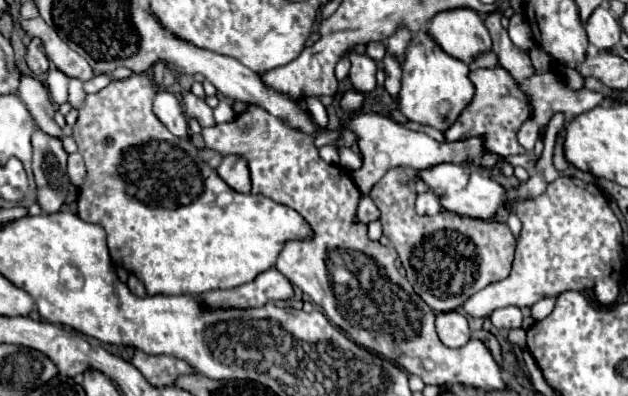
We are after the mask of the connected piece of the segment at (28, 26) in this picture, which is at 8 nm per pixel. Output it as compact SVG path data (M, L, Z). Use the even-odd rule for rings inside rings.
M42 17L30 19L30 21L22 21L22 27L28 31L30 37L42 39L42 45L44 45L48 61L52 65L56 65L62 73L66 73L68 77L76 77L80 81L88 81L88 79L94 77L94 71L88 65L88 61L84 57L80 57L76 51L72 51L58 37L58 33L44 23Z

